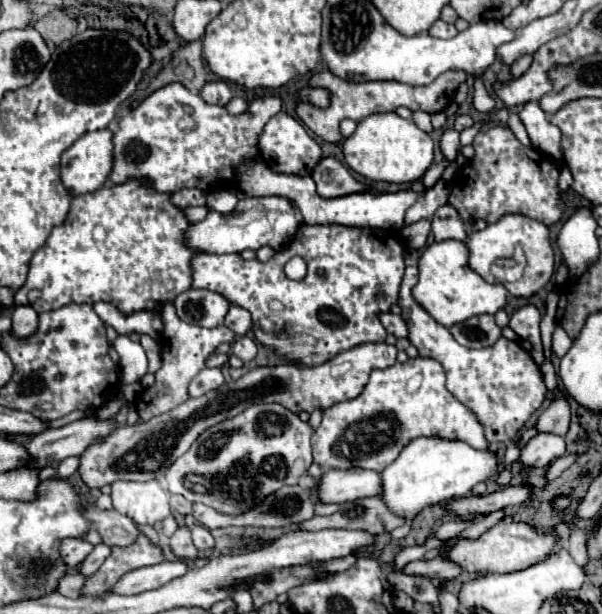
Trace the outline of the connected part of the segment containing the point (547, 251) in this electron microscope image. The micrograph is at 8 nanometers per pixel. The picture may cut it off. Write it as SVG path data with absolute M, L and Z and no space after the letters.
M505 215L497 223L487 225L487 229L473 233L469 243L467 243L467 247L471 251L469 267L473 271L477 271L483 279L487 279L487 283L499 283L495 279L495 271L501 267L513 265L513 259L507 253L515 253L517 245L521 245L525 249L525 255L527 255L525 273L521 279L517 279L513 283L507 281L503 285L515 297L531 297L535 291L539 291L543 285L549 283L549 279L553 277L553 271L555 271L555 255L553 255L553 247L551 247L549 229L535 219L529 219L525 215Z

